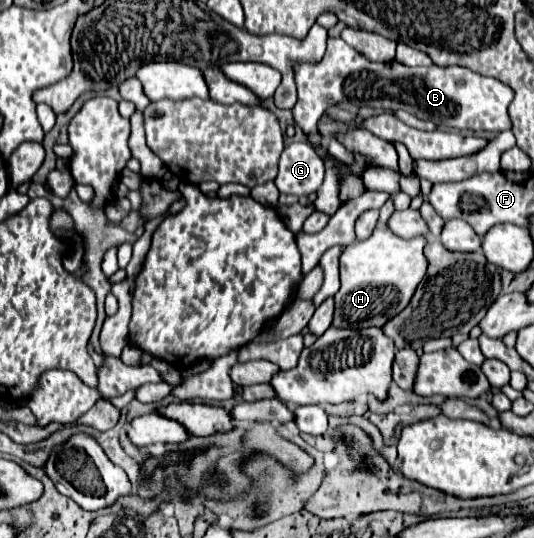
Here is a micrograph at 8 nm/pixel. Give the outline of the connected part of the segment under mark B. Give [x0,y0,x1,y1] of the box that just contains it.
[292,39,512,147]

